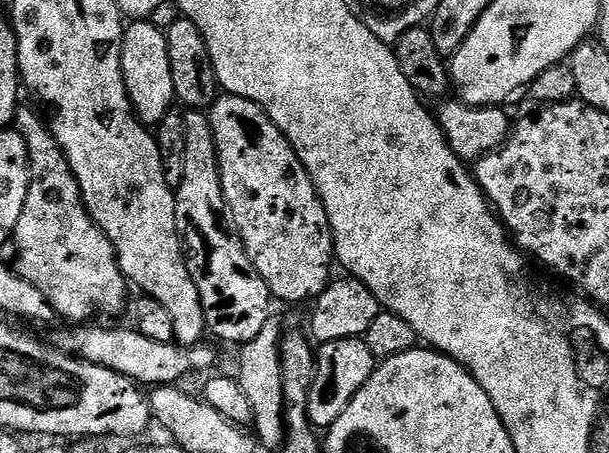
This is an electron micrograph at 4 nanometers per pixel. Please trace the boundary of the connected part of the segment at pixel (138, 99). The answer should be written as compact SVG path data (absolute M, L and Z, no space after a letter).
M131 22L126 25L123 34L123 77L127 93L131 99L131 106L141 123L148 126L158 126L165 118L165 114L172 111L176 103L173 90L173 70L169 70L169 46L162 27L151 24L155 22Z

